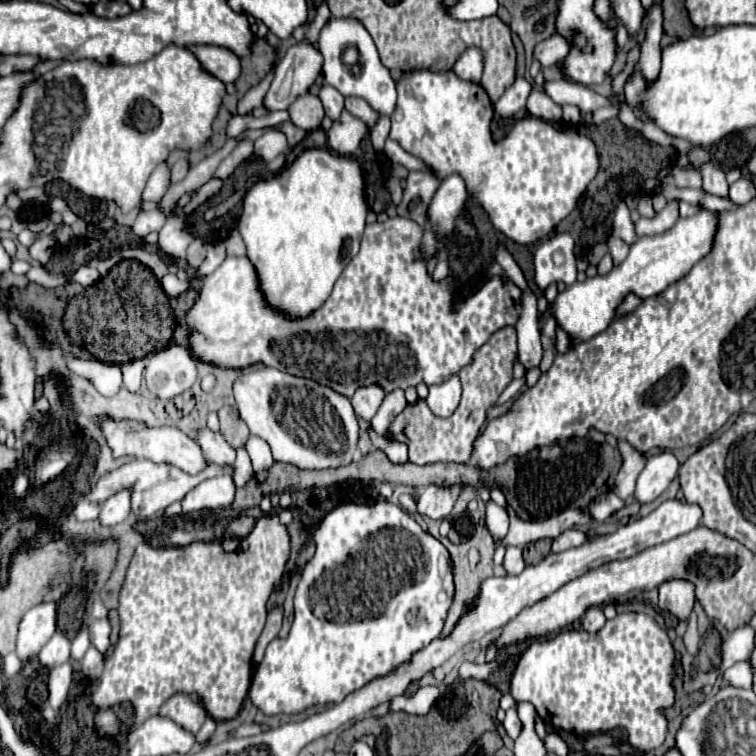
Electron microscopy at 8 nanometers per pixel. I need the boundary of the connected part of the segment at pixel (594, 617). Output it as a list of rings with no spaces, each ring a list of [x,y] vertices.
[[[592,607],[590,611],[586,611],[586,615],[582,617],[582,627],[588,631],[588,633],[596,633],[604,627],[606,623],[606,617],[602,613],[600,607]]]

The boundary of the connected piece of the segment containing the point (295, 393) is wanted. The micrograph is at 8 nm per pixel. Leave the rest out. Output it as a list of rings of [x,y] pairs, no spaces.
[[[264,367],[236,379],[234,397],[240,417],[248,425],[250,433],[262,437],[270,445],[274,461],[310,471],[336,469],[352,463],[360,437],[358,417],[350,405],[350,399],[334,389],[312,379],[302,379]]]

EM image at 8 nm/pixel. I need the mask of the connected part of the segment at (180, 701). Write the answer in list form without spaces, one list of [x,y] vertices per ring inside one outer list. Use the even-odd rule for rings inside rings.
[[[178,693],[162,705],[160,715],[172,719],[176,725],[180,725],[182,729],[196,735],[206,719],[206,709],[200,703],[192,701],[188,695]]]

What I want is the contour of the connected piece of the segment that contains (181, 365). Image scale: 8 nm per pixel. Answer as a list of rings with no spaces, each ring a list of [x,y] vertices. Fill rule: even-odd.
[[[172,345],[164,351],[146,357],[146,383],[148,389],[160,397],[170,399],[192,387],[196,381],[196,359],[190,349]]]

